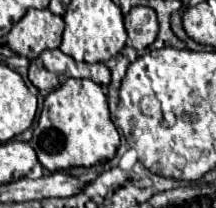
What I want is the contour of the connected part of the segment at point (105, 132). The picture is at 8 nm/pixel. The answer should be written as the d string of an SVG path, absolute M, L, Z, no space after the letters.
M67 79L45 97L39 123L33 129L33 139L29 143L35 149L39 163L51 173L111 161L119 147L119 133L111 121L103 89L89 79Z

